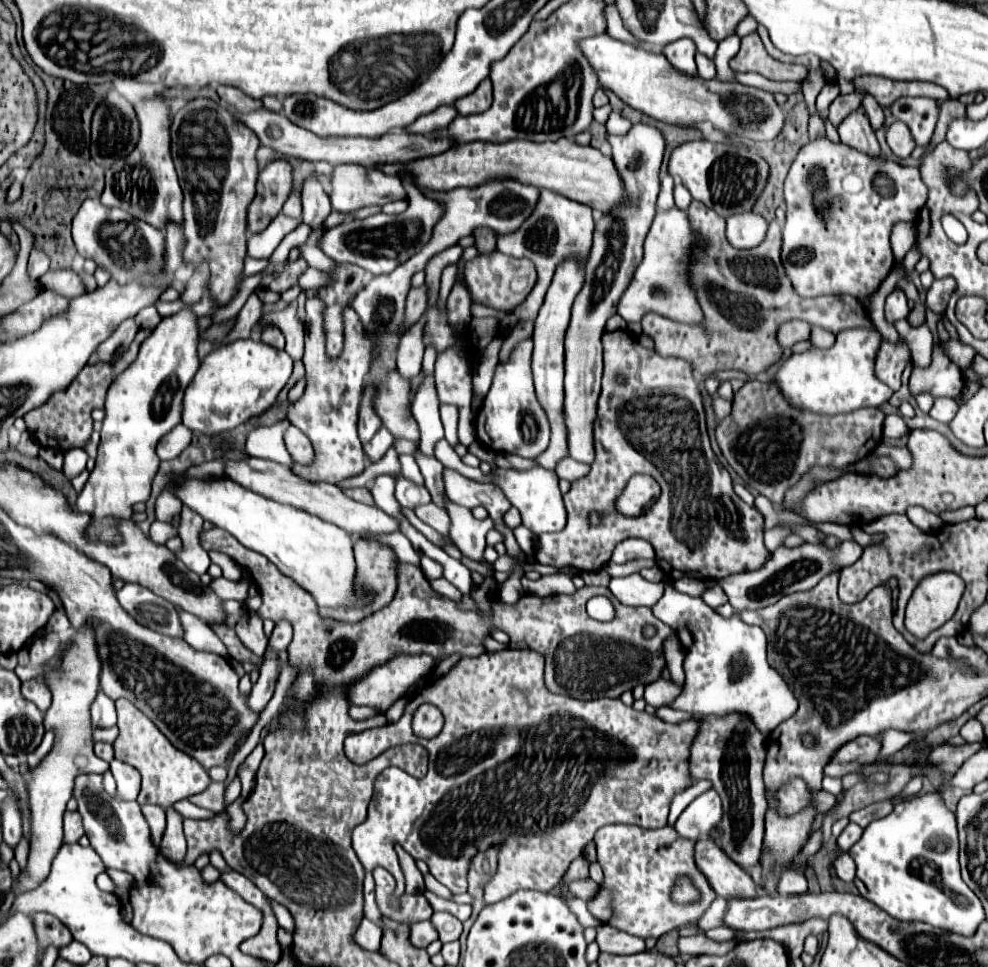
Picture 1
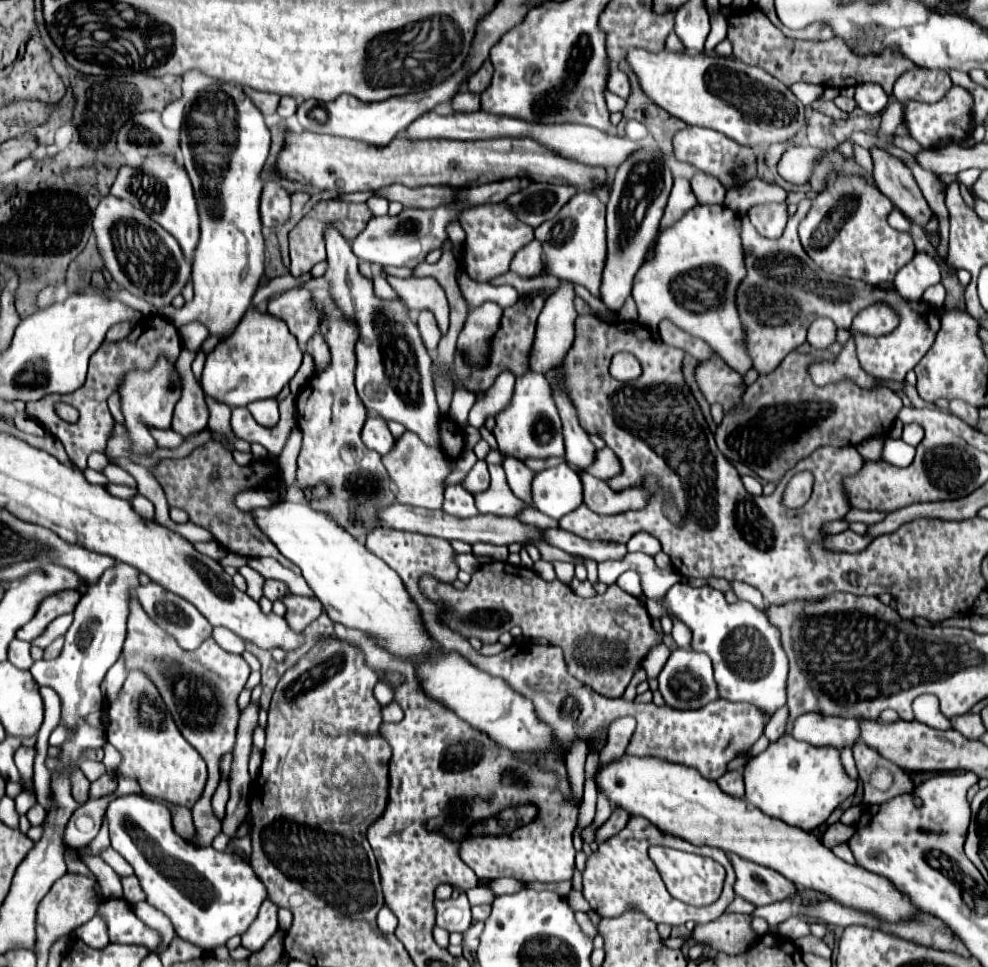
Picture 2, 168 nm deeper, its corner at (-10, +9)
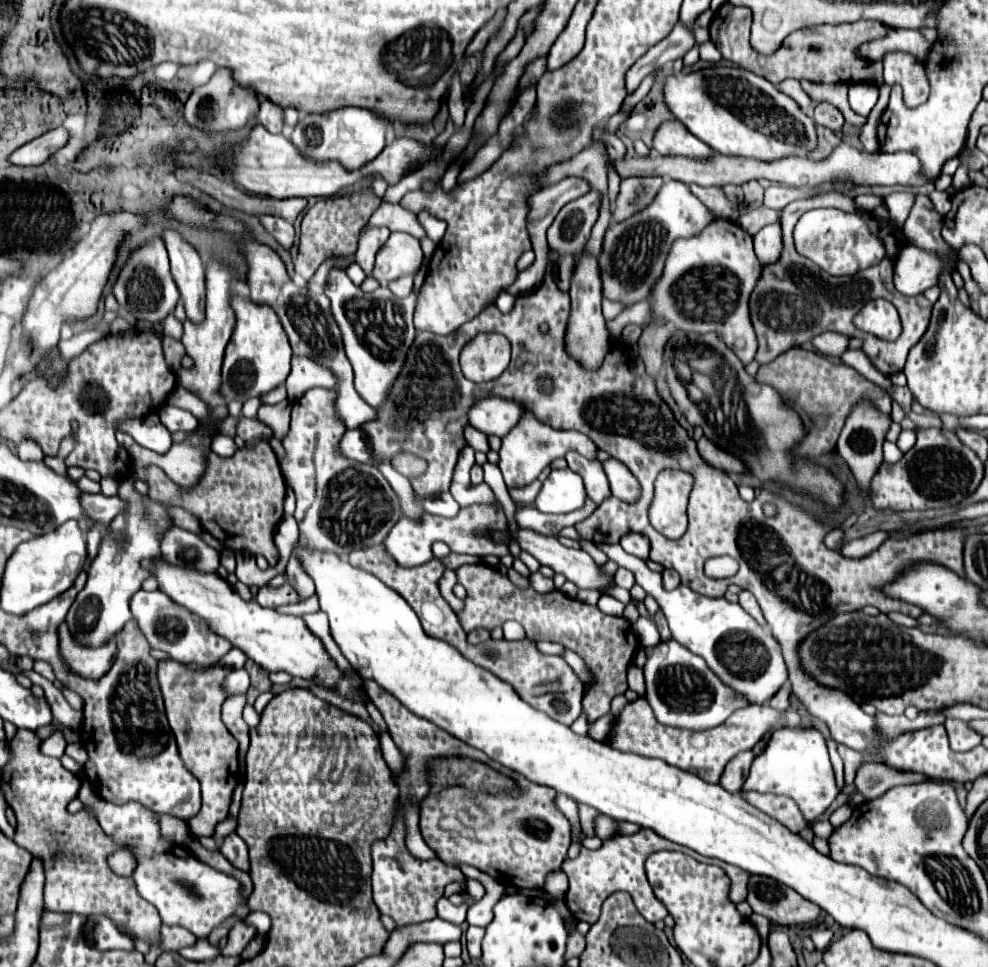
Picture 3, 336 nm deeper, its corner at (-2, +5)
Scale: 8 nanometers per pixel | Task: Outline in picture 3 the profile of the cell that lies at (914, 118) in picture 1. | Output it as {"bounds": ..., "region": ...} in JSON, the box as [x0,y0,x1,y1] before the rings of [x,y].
{"bounds":[883,53,929,109],"region":[[[885,53],[883,59],[883,79],[889,85],[899,83],[903,87],[905,107],[915,109],[923,105],[929,97],[929,81],[925,77],[923,63],[909,53]]]}

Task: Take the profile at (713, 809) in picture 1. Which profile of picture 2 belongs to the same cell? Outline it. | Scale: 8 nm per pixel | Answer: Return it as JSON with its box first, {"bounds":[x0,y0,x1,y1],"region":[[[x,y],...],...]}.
{"bounds":[717,771,745,799],"region":[[[729,771],[723,777],[717,779],[717,785],[723,789],[723,793],[743,799],[745,797],[745,787],[743,787],[743,773],[741,771]]]}

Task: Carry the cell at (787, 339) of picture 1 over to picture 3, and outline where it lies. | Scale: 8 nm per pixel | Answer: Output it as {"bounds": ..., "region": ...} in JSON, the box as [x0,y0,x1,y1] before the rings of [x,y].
{"bounds":[813,333,849,357],"region":[[[821,333],[813,339],[819,353],[829,357],[841,357],[849,349],[849,337],[841,333]]]}

